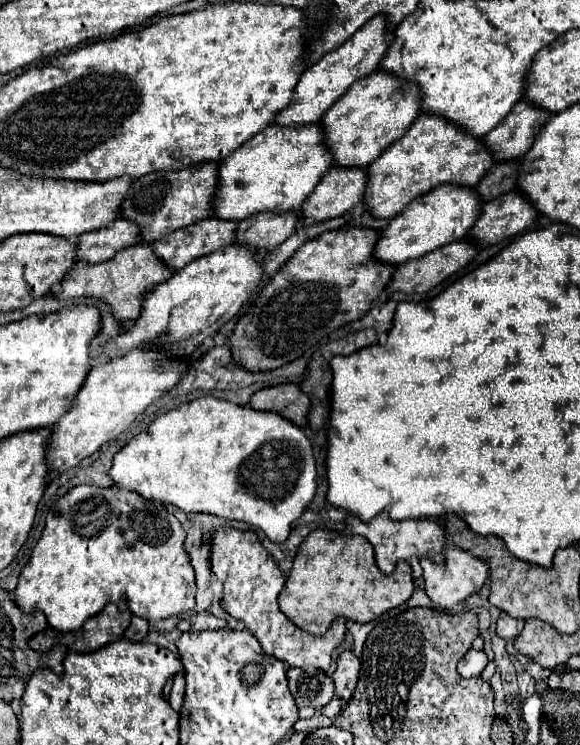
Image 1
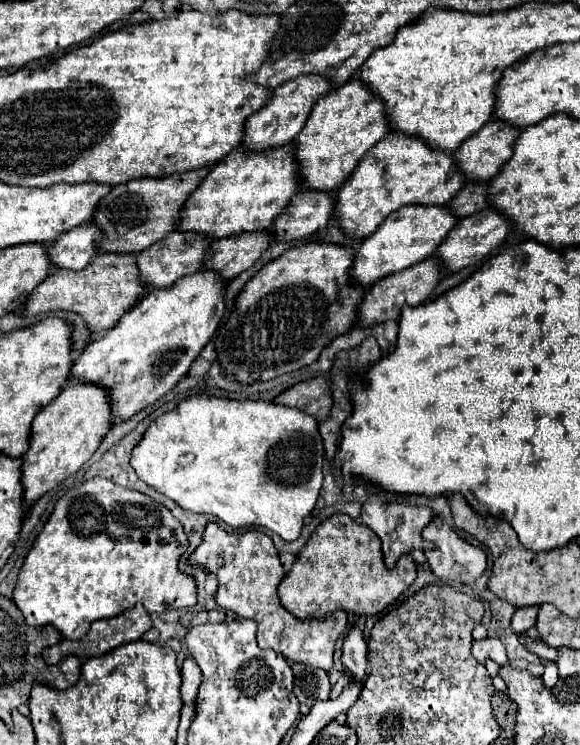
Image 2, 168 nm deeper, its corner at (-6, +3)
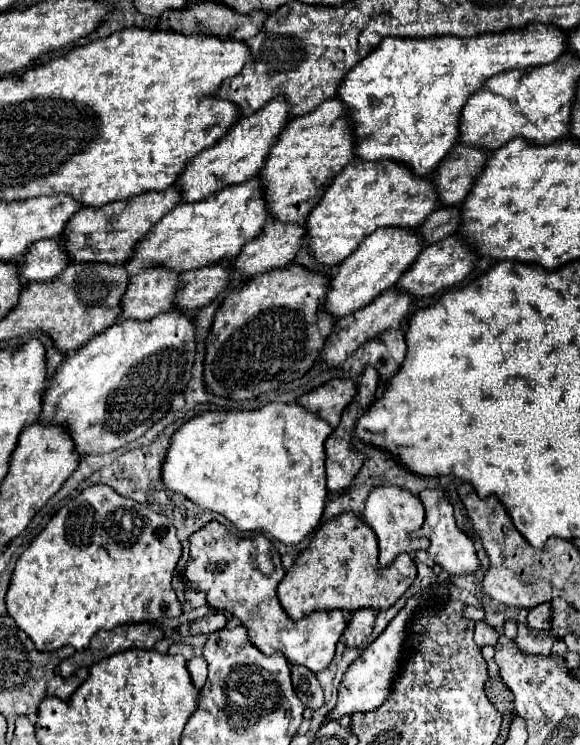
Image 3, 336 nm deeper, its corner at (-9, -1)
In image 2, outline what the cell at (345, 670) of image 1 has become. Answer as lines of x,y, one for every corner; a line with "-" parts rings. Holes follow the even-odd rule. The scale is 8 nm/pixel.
354,624
350,632
344,636
344,654
342,654
342,664
354,680
366,678
366,664
368,664
366,654
368,644
364,640
364,632
358,624

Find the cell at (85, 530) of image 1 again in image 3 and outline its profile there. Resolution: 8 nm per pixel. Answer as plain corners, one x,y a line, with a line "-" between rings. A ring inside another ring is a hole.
93,484
89,488
85,488
81,494
77,494
75,498
71,498
65,506
59,508
59,512
49,520
49,524
45,526
45,530
31,542
31,546
21,554
21,558
15,564
15,572
11,578
11,586
7,590
7,614
17,622
17,626
21,630
27,632
27,636
33,640
33,644
39,650
57,650
61,646
73,646
75,650
85,650
89,646
89,640
93,638
93,634
97,630
111,630
117,628
121,624
133,624
133,622
157,622
159,618
173,618
173,616
181,616
183,614
183,604
179,602
171,580
173,580
173,572
177,566
177,560
181,558
181,542
175,534
175,526
163,516
157,514
155,510
119,496
113,488
107,488
103,484

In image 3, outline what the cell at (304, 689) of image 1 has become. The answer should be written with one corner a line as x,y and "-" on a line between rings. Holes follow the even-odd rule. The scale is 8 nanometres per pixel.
291,666
291,678
293,678
295,694
299,696
305,708
317,710
323,706
323,690
319,686
317,676
309,668

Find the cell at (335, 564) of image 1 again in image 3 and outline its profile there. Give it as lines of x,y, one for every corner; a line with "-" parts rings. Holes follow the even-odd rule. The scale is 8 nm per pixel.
345,512
327,520
301,552
291,570
277,586
283,610
301,620
315,610
349,610
373,608
377,612
391,608
417,578
417,566
409,554
399,554
391,566
381,568
377,562
377,536
357,514

